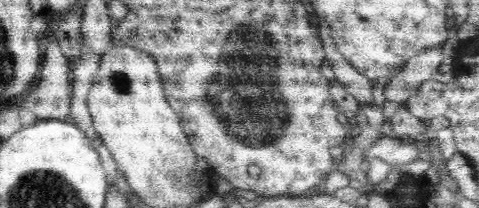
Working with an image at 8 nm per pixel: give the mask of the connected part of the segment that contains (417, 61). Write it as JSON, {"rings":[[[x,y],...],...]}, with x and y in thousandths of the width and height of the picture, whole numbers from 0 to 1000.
{"rings":[[[919,221],[891,231],[850,284],[833,351],[804,413],[804,476],[841,505],[879,399],[904,380],[908,351],[923,332],[925,284],[929,264]]]}

